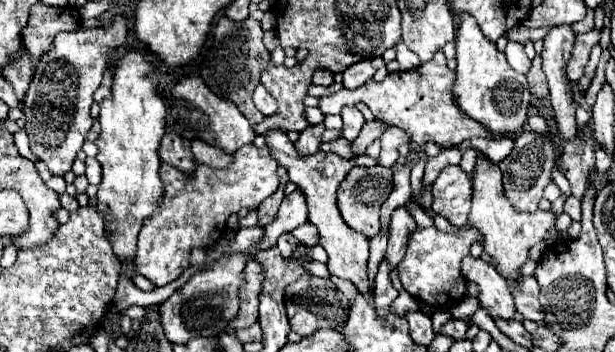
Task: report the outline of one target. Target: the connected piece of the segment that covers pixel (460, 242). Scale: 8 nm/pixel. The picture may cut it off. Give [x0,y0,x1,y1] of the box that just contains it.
[399,226,481,310]

